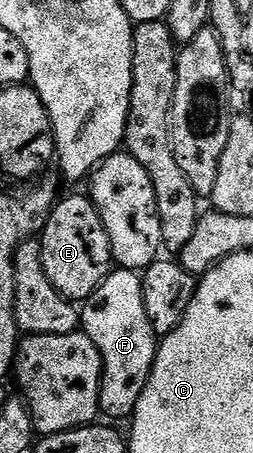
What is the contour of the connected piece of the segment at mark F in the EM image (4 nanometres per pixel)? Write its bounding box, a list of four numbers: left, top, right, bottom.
[82,269,158,419]

